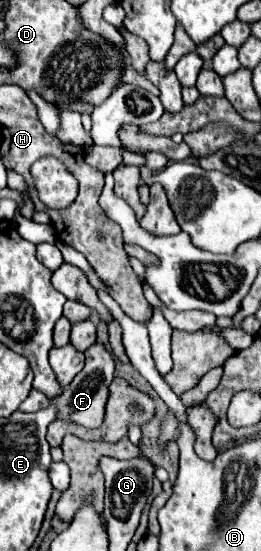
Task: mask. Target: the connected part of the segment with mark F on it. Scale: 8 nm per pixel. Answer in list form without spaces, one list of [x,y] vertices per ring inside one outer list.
[[[102,344],[90,346],[84,354],[86,354],[86,364],[84,364],[82,372],[76,374],[76,378],[68,386],[62,388],[60,398],[56,396],[56,398],[48,400],[48,396],[44,396],[44,392],[38,392],[36,388],[32,388],[28,398],[20,404],[18,410],[38,412],[38,410],[54,404],[58,408],[58,414],[56,414],[58,420],[68,420],[68,422],[80,424],[84,428],[98,428],[104,422],[104,408],[108,402],[108,384],[114,378],[114,358],[110,352],[106,352],[106,348]]]

